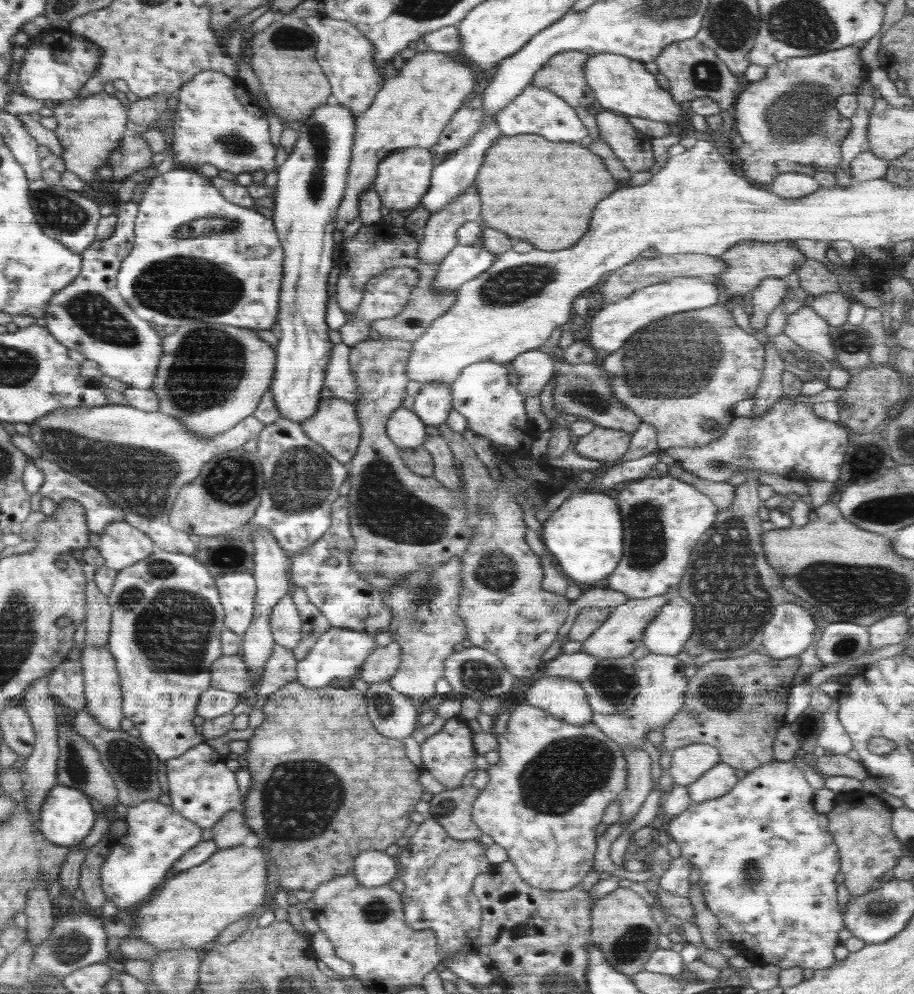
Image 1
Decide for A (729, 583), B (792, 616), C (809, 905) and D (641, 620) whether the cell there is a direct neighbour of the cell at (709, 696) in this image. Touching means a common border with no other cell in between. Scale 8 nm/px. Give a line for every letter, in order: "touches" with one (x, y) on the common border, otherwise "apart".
A: touches (728, 657)
B: touches (778, 658)
C: touches (760, 765)
D: apart

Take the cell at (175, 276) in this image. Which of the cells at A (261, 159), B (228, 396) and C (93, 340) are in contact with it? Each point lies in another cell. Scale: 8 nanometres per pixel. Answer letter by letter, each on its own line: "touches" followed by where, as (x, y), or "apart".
A: touches (182, 167)
B: touches (213, 323)
C: touches (118, 273)

